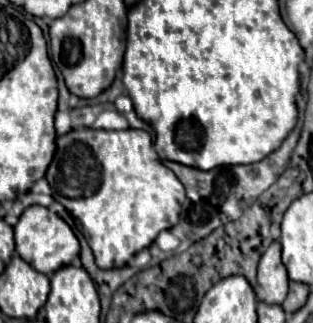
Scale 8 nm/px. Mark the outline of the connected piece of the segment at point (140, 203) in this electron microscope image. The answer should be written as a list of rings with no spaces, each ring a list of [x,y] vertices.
[[[77,128],[77,130],[71,130],[71,132],[63,134],[63,136],[57,136],[57,142],[55,142],[55,144],[57,144],[57,152],[55,152],[55,156],[53,156],[51,166],[47,168],[45,178],[47,178],[47,182],[49,182],[49,186],[51,186],[51,190],[53,190],[53,198],[55,198],[57,202],[61,202],[61,204],[71,212],[71,216],[83,226],[83,236],[87,238],[87,242],[89,242],[93,254],[95,254],[95,262],[97,262],[99,268],[107,270],[107,268],[121,268],[121,266],[125,266],[127,260],[129,260],[133,254],[137,254],[139,250],[147,248],[147,246],[157,238],[157,234],[159,234],[161,230],[167,230],[167,228],[171,228],[171,226],[177,224],[179,215],[183,210],[183,202],[187,200],[185,187],[179,182],[179,178],[175,178],[175,174],[173,174],[167,166],[161,164],[157,152],[155,152],[155,148],[153,148],[153,140],[151,140],[149,132],[145,132],[145,130],[133,130],[133,128],[129,128],[129,130]]]

